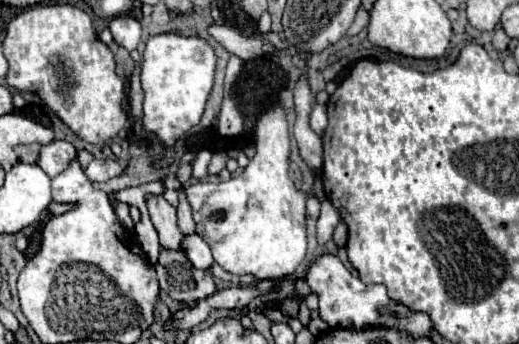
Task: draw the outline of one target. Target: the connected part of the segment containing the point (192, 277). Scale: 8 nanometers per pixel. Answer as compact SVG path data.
M162 248L156 272L160 288L174 300L198 302L216 292L212 274L194 268L180 250Z

